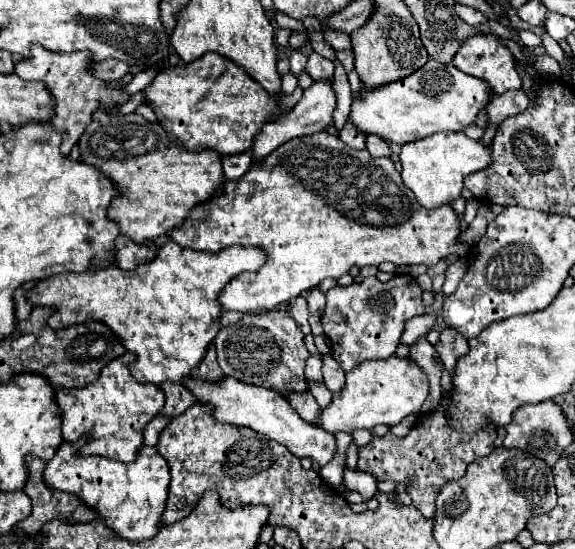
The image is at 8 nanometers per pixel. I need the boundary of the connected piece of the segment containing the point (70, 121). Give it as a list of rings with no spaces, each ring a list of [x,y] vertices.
[[[32,46],[32,58],[24,58],[16,64],[16,74],[24,80],[42,80],[48,88],[48,92],[54,98],[54,116],[48,122],[38,120],[40,124],[48,124],[54,126],[60,134],[62,134],[62,146],[60,152],[62,156],[68,156],[72,146],[78,142],[78,138],[82,136],[82,132],[86,130],[86,126],[90,124],[90,116],[92,112],[98,108],[98,104],[124,104],[128,100],[128,92],[126,90],[116,90],[116,88],[106,88],[106,82],[96,80],[90,72],[86,72],[86,66],[90,64],[88,60],[90,52],[52,52],[46,50],[42,46]]]

